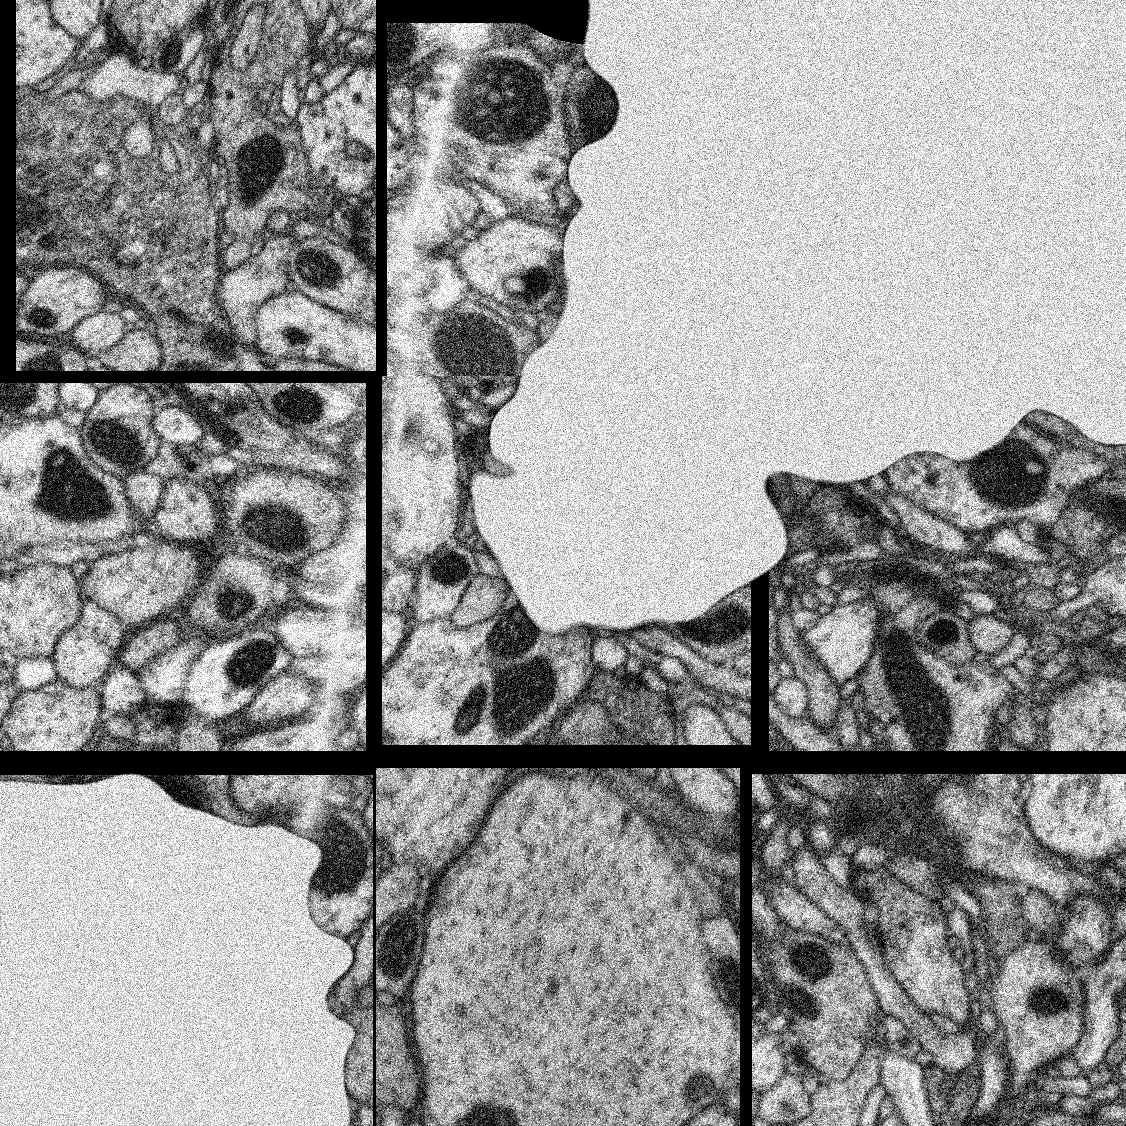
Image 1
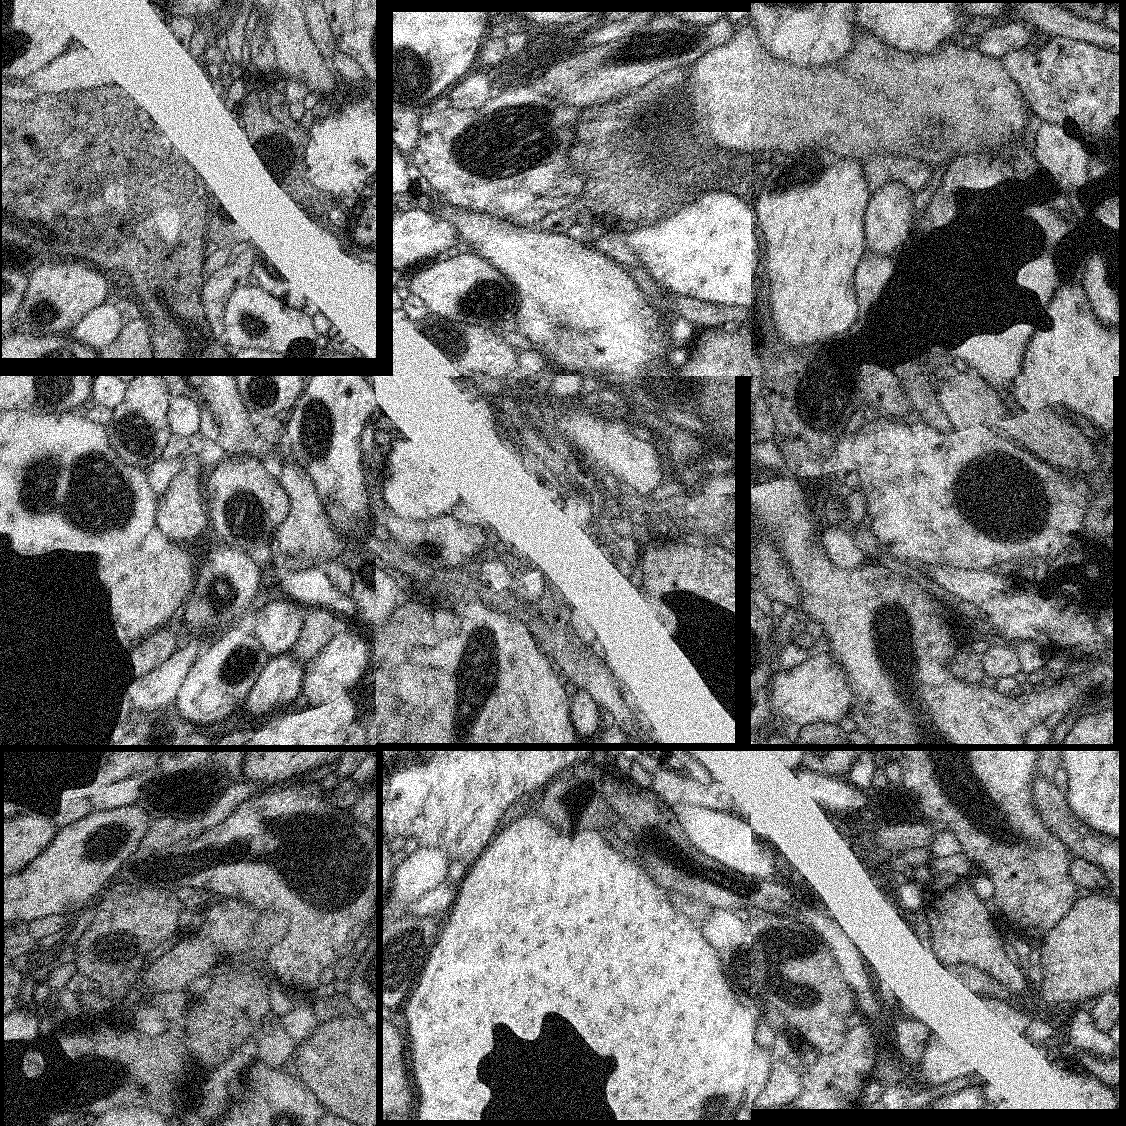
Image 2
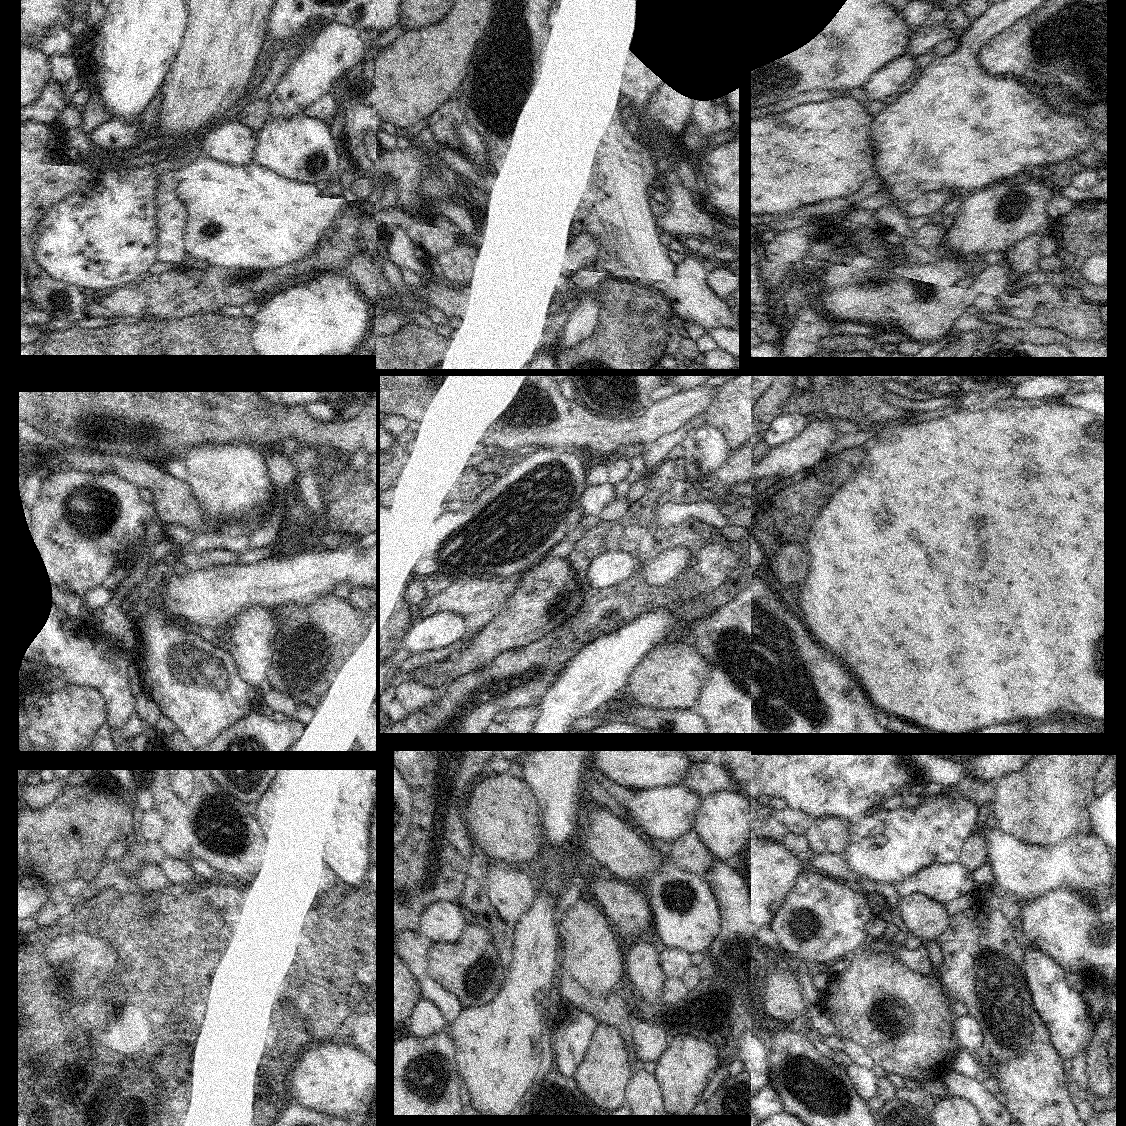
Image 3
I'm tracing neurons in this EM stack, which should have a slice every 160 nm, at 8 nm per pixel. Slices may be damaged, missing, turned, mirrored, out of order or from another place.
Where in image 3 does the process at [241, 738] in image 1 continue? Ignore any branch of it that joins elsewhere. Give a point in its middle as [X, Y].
[757, 874]

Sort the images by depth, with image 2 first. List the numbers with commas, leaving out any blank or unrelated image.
2, 1, 3

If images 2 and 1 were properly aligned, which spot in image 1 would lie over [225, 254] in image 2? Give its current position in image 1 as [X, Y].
[243, 254]

